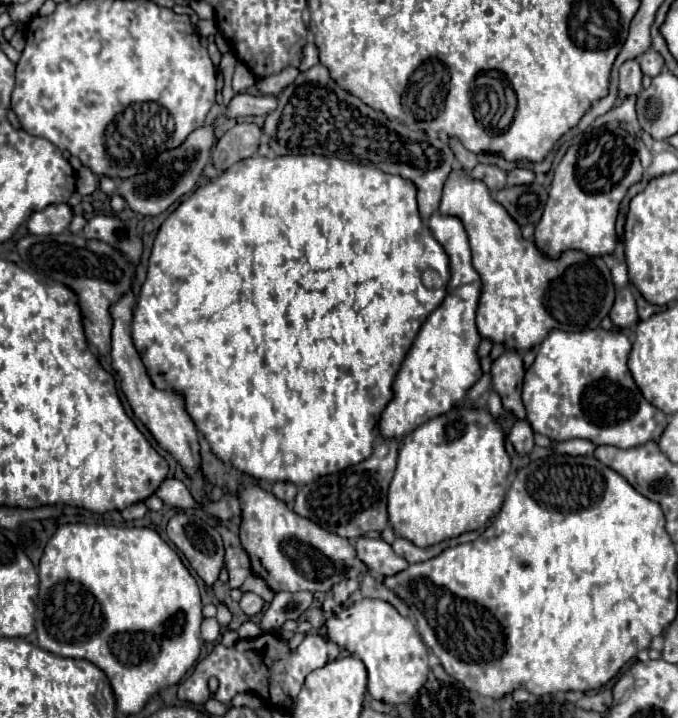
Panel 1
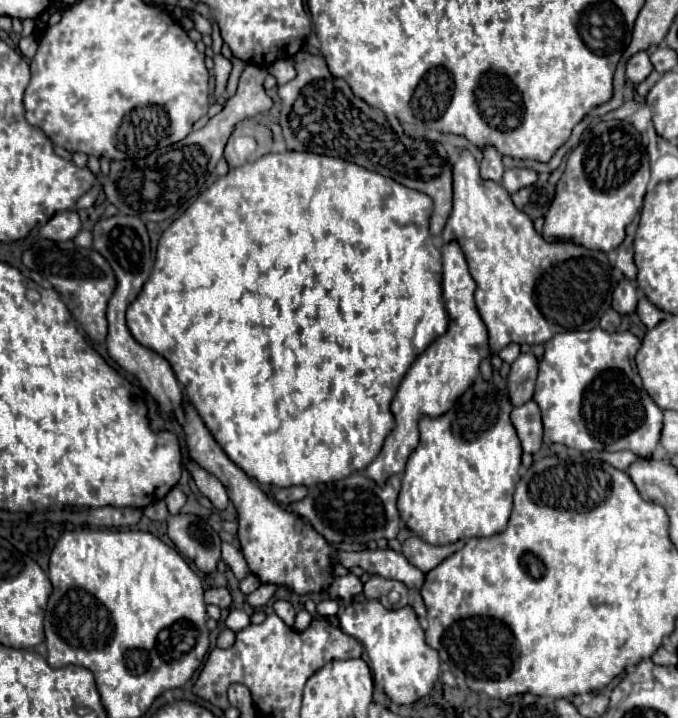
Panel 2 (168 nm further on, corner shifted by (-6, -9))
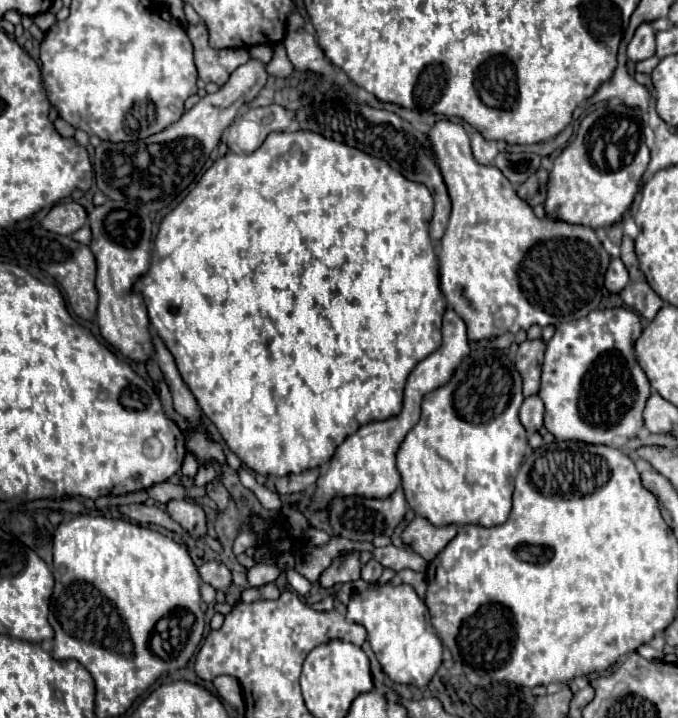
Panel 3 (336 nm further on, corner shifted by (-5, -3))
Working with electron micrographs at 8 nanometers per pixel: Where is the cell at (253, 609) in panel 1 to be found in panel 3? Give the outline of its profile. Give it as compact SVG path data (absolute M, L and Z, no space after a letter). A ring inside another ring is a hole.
M256 563L250 571L248 571L248 585L250 587L262 587L268 583L274 583L280 577L280 569L276 565L268 565L268 563Z

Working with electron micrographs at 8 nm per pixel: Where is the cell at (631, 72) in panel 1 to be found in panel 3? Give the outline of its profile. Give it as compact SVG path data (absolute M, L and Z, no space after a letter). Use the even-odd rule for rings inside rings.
M644 23L642 27L638 27L636 35L632 37L632 41L628 45L628 59L632 63L640 63L640 61L652 57L654 55L654 49L656 49L656 45L654 45L652 25Z

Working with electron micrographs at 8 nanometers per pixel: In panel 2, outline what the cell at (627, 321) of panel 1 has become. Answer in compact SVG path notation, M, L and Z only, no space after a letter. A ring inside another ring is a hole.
M623 279L619 281L619 285L615 287L615 293L613 293L613 309L621 315L629 315L633 313L637 307L637 289L631 281Z

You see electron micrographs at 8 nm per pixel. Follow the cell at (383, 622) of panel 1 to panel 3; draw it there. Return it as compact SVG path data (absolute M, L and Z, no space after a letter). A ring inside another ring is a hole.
M384 583L354 593L348 603L346 619L366 627L368 643L384 673L394 683L424 687L438 671L442 663L442 643L434 633L424 601L414 593L410 585L392 587L390 583Z

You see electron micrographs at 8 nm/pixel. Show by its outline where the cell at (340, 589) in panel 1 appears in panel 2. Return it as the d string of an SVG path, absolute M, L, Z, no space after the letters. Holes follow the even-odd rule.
M347 573L345 577L335 577L333 583L325 591L333 599L351 601L355 595L359 595L363 591L363 583L355 573Z

